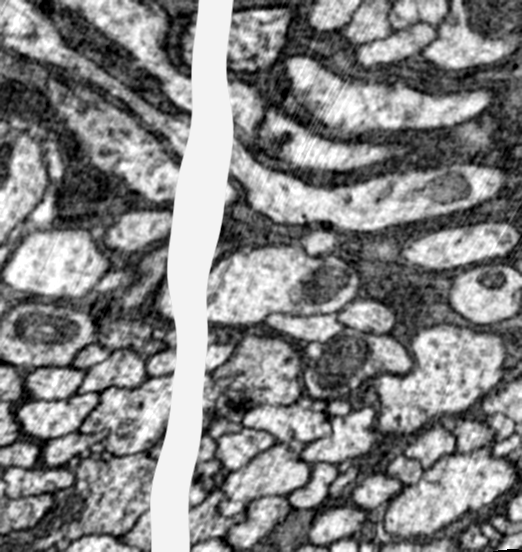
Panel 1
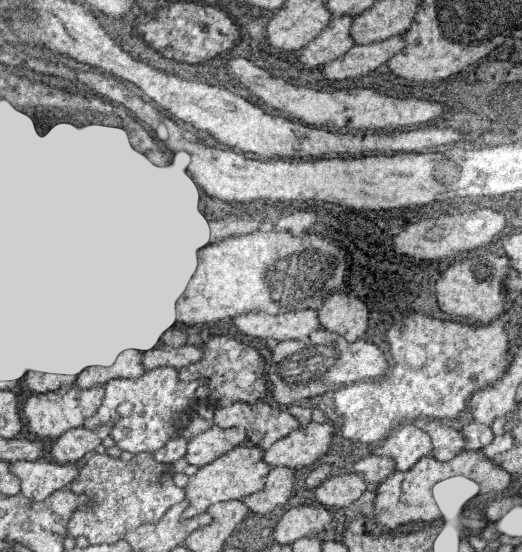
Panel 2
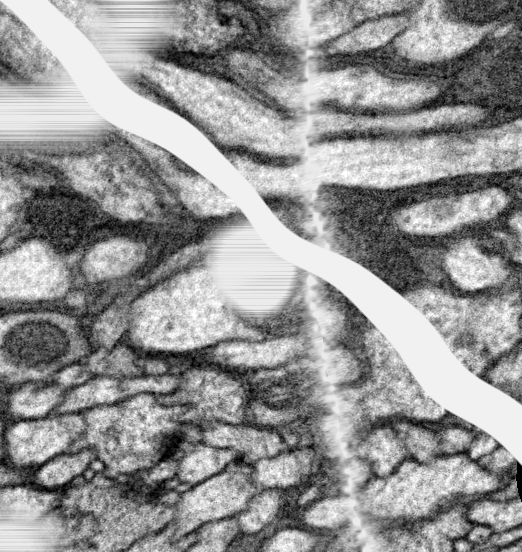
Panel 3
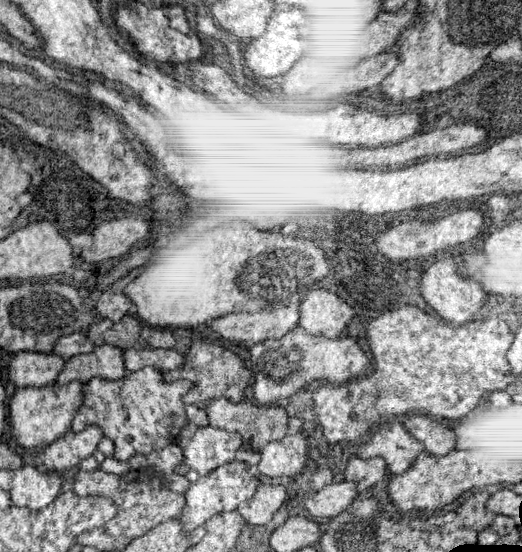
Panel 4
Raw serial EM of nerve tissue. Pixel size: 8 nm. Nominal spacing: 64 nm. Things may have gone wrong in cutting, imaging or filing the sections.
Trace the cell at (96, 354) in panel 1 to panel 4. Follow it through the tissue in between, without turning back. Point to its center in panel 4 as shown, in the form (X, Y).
(77, 344)

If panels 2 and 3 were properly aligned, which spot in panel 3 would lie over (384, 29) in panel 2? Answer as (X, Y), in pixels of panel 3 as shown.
(396, 4)

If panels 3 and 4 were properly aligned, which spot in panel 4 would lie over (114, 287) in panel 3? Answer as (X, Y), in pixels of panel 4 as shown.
(125, 262)

